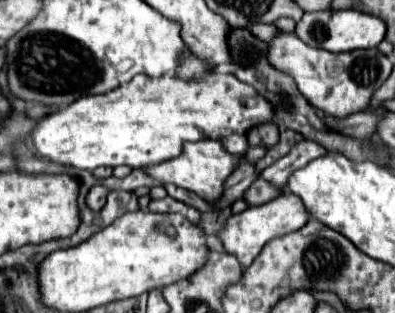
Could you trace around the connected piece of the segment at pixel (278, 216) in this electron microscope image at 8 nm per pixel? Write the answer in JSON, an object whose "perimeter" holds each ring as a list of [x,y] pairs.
{"perimeter":[[[280,194],[276,200],[270,200],[268,204],[254,208],[250,206],[248,210],[230,216],[216,236],[222,240],[226,252],[234,254],[240,260],[242,268],[248,268],[266,242],[300,230],[306,224],[306,220],[308,220],[308,212],[304,210],[302,200],[298,200],[294,194]]]}

